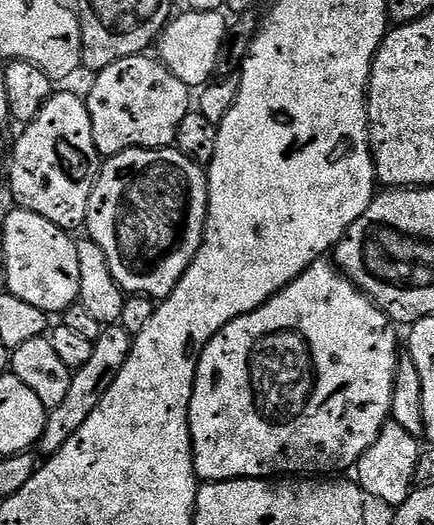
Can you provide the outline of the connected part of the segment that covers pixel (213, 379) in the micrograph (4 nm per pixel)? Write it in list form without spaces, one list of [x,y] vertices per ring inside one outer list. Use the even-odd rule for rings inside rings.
[[[321,258],[315,260],[297,280],[290,281],[277,296],[272,296],[261,308],[256,308],[250,314],[242,314],[238,318],[231,320],[229,324],[223,328],[214,339],[207,344],[202,350],[200,361],[196,367],[196,381],[192,387],[192,397],[190,398],[190,410],[188,411],[188,425],[190,426],[190,434],[192,435],[192,453],[194,454],[194,466],[196,467],[197,477],[201,481],[211,482],[213,480],[239,480],[247,478],[250,480],[258,480],[261,478],[280,478],[285,474],[344,474],[347,470],[355,469],[358,461],[362,458],[362,454],[366,454],[366,450],[370,450],[370,446],[374,446],[374,438],[378,438],[378,434],[382,430],[384,424],[389,423],[392,415],[392,399],[394,398],[394,378],[396,377],[396,361],[400,358],[402,352],[402,344],[396,341],[397,325],[389,320],[387,314],[377,306],[369,296],[365,296],[351,280],[347,279],[343,272],[336,267],[331,259]]]

